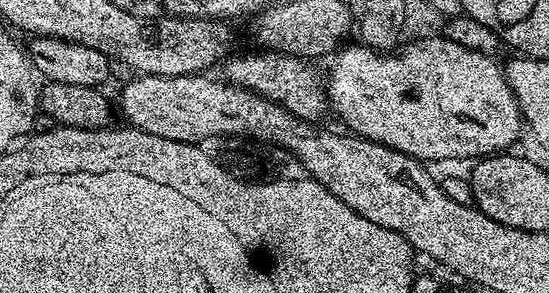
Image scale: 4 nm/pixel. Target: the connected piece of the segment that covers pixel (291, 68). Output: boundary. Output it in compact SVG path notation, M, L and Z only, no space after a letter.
M259 49L256 52L256 55L247 55L244 59L228 58L226 82L234 83L236 87L245 87L249 91L256 91L263 98L280 103L285 110L292 111L299 119L319 121L323 110L326 112L329 107L325 98L324 76L318 75L308 60L298 59L295 55L285 55L282 51L266 49Z

